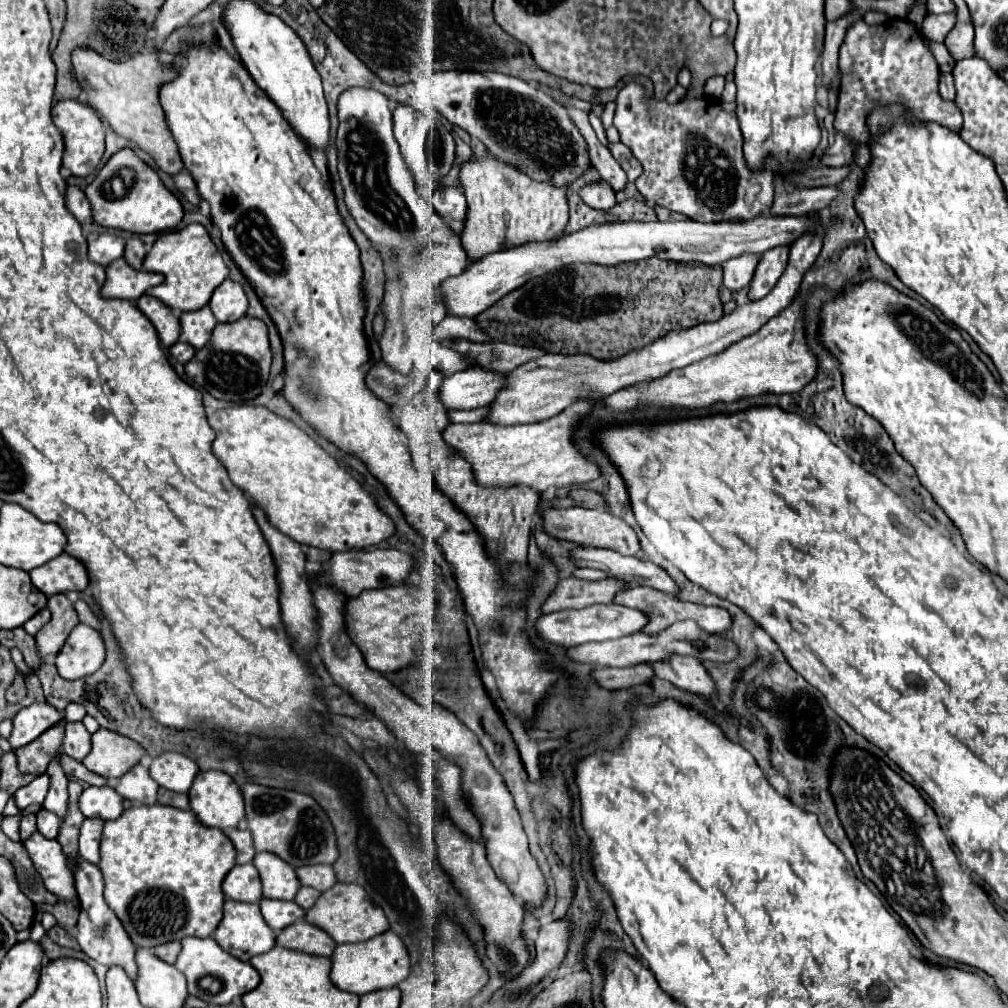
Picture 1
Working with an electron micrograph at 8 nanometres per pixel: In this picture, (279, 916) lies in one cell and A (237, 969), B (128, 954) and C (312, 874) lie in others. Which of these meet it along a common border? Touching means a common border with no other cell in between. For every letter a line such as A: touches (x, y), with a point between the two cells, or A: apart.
A: apart
B: apart
C: apart

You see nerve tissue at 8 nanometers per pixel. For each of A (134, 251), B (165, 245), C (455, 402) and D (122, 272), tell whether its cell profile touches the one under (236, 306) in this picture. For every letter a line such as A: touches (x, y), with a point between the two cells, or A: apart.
A: apart
B: touches (214, 290)
C: apart
D: apart

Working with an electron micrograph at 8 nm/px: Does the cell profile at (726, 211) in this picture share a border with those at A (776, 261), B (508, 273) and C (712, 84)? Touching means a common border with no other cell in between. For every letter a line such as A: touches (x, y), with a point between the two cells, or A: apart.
A: apart
B: touches (708, 222)
C: touches (711, 96)

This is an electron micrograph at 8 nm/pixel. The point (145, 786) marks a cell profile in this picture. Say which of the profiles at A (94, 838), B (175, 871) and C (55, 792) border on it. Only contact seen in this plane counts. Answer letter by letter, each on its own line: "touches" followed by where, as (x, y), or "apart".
A: apart
B: touches (144, 803)
C: apart

